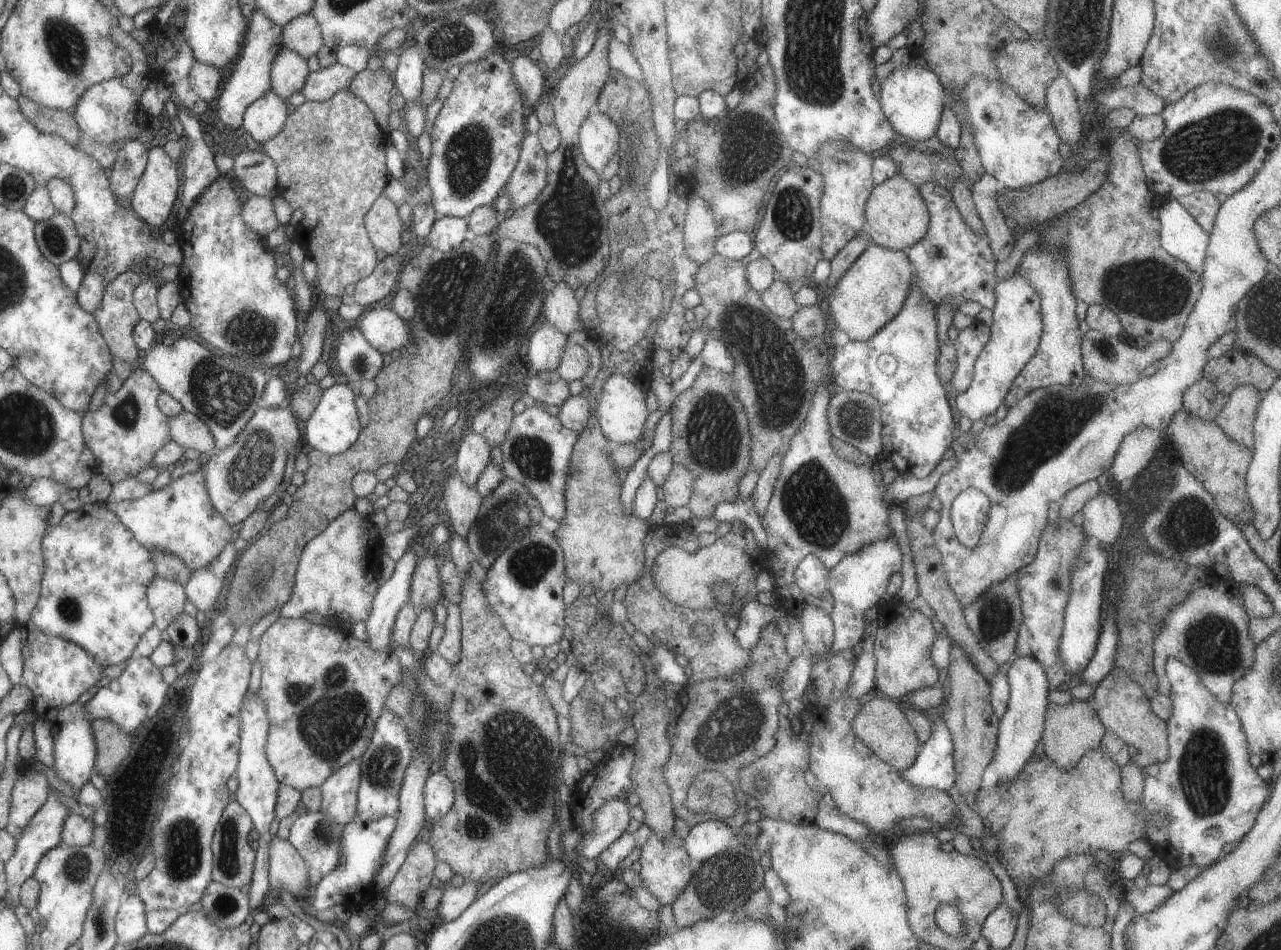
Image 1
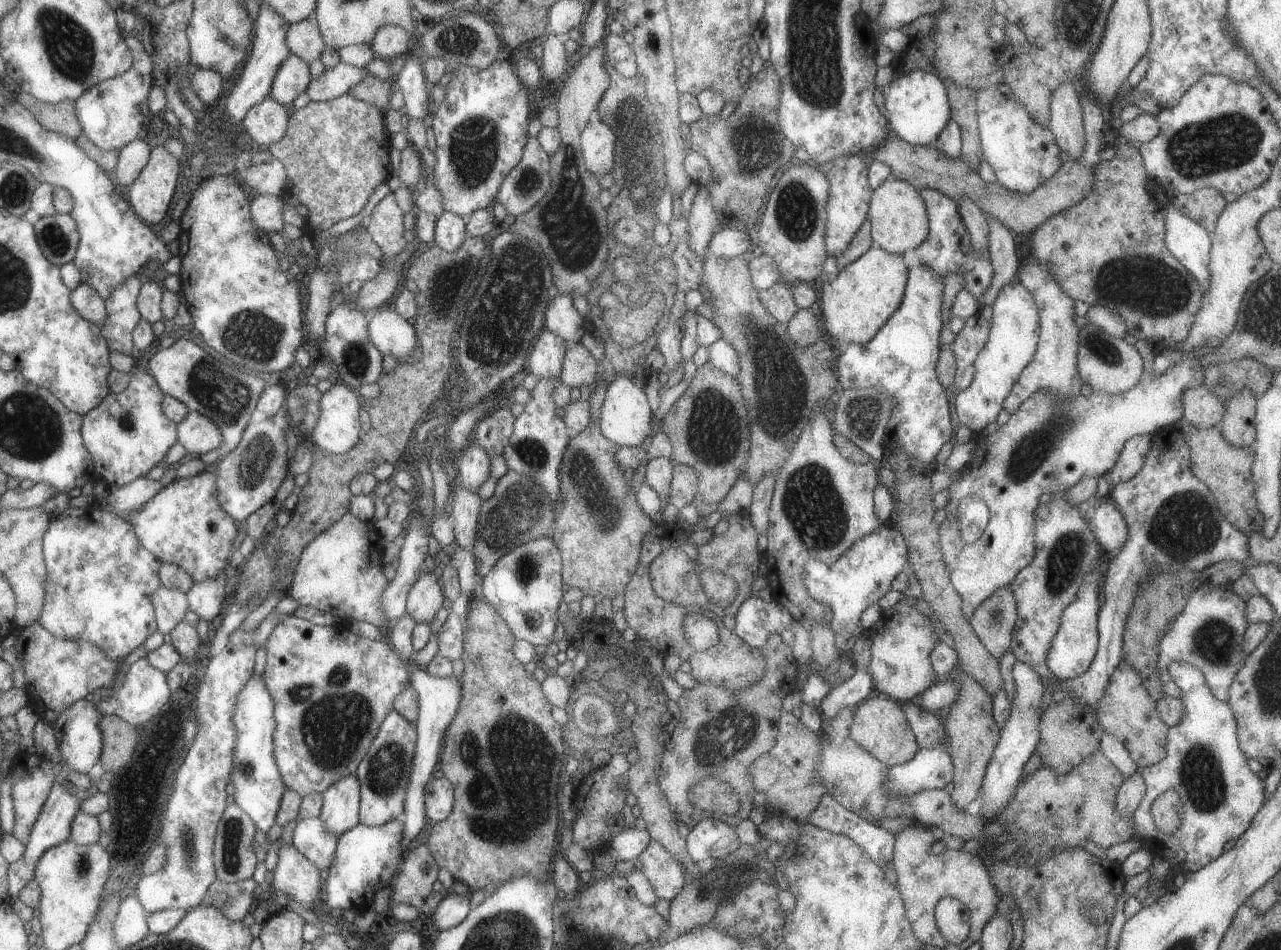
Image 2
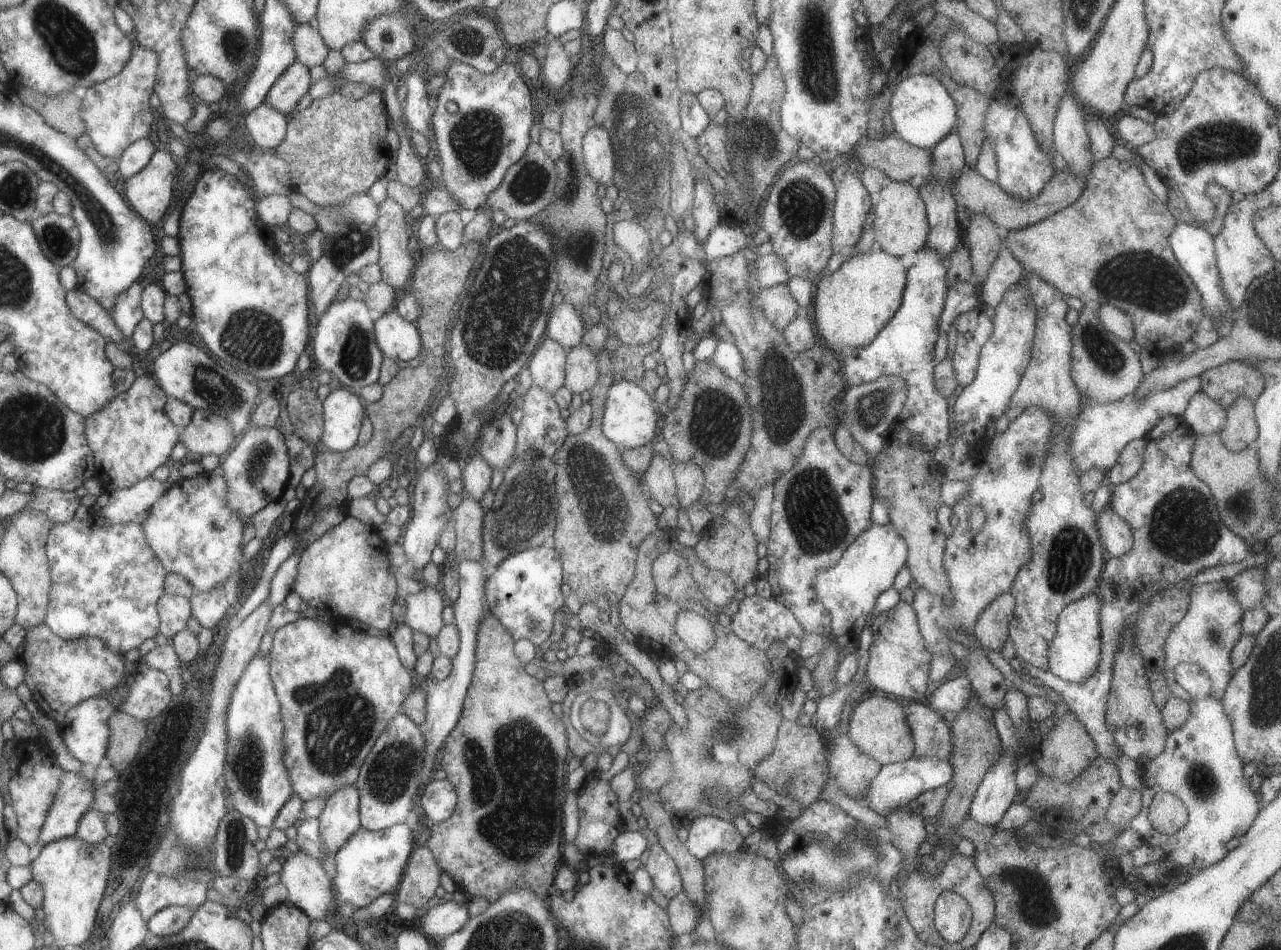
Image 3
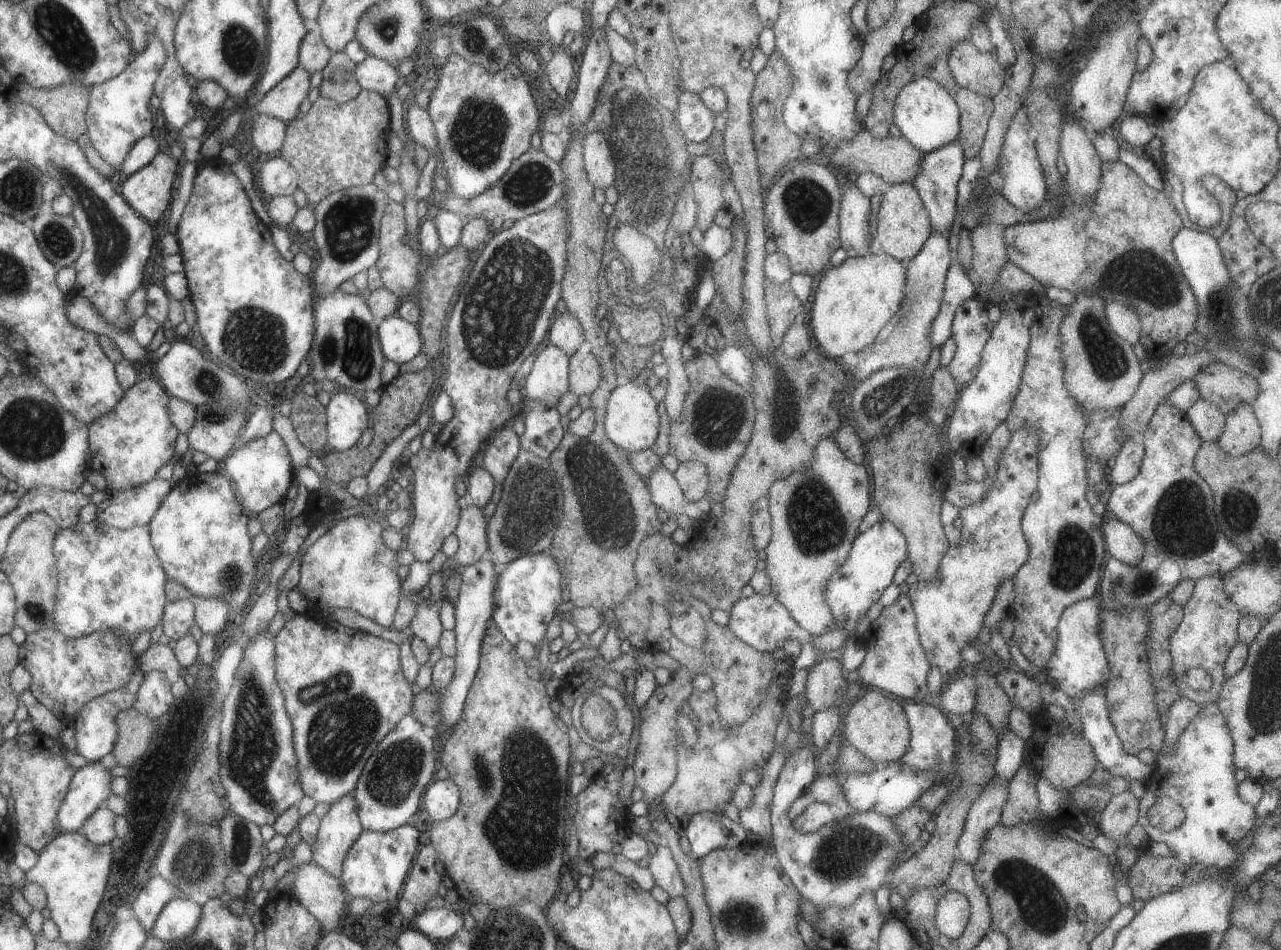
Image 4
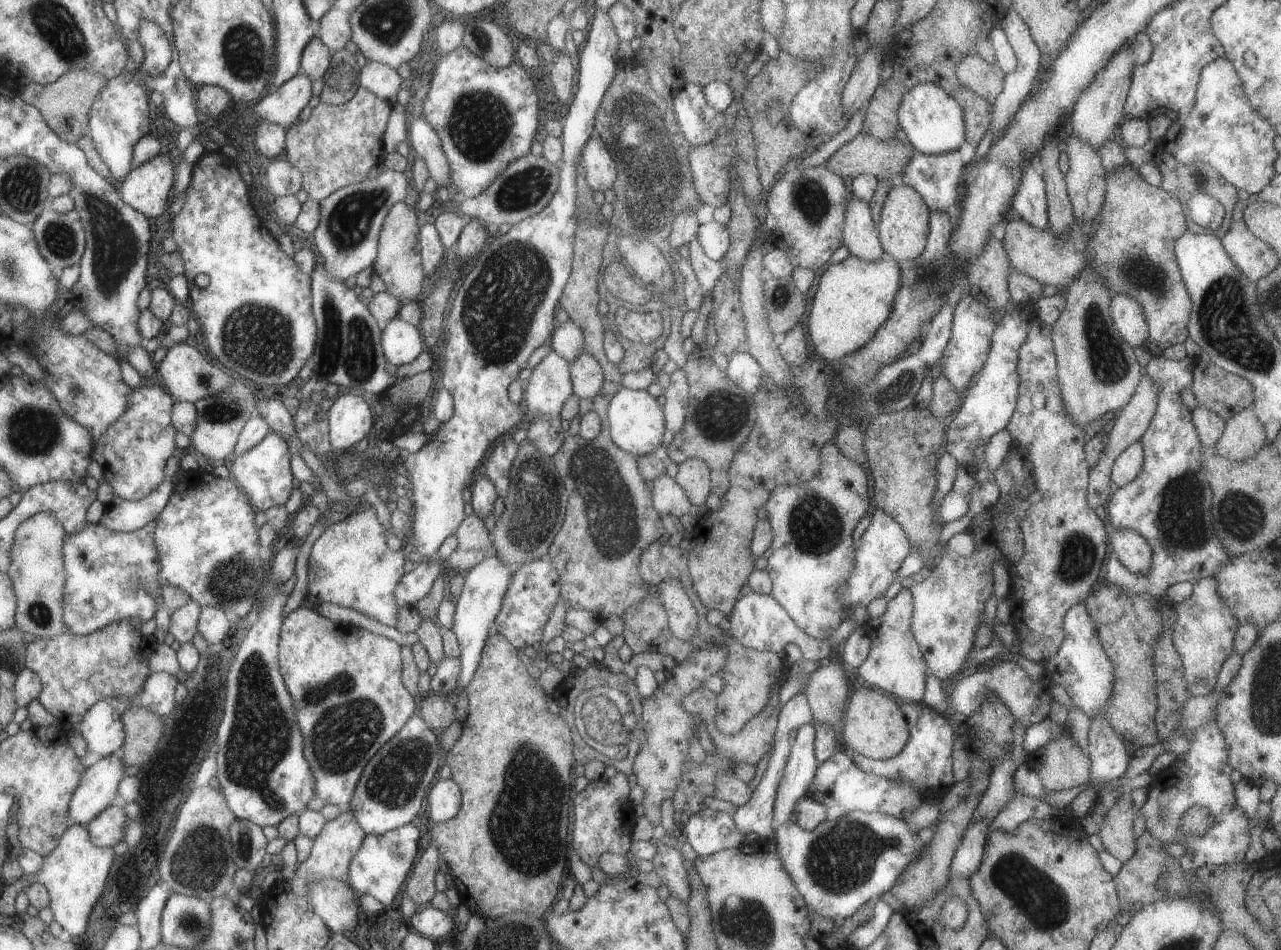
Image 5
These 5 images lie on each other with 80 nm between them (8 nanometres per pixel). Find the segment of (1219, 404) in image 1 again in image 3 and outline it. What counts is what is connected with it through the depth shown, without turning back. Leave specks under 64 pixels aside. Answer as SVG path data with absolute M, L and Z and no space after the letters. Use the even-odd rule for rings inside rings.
M1198 391L1189 398L1180 418L1193 434L1219 434L1225 425L1226 410Z

